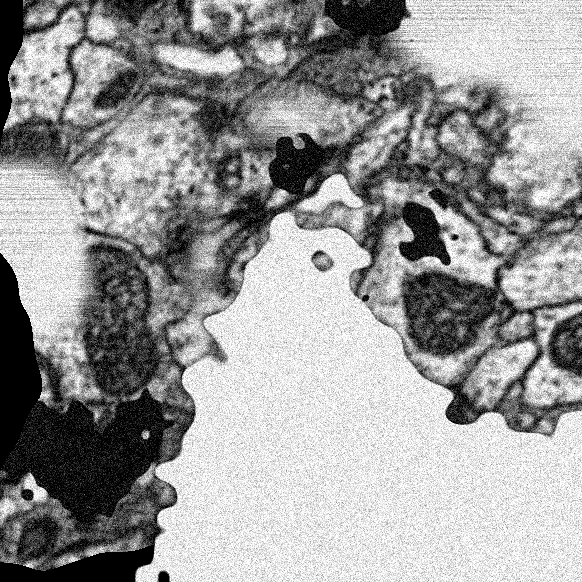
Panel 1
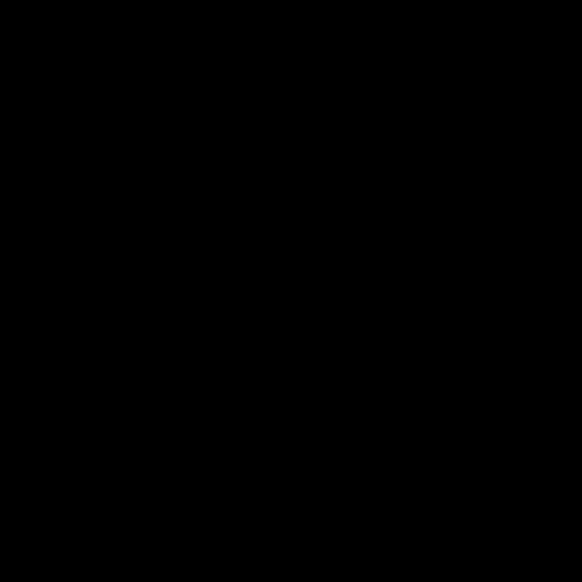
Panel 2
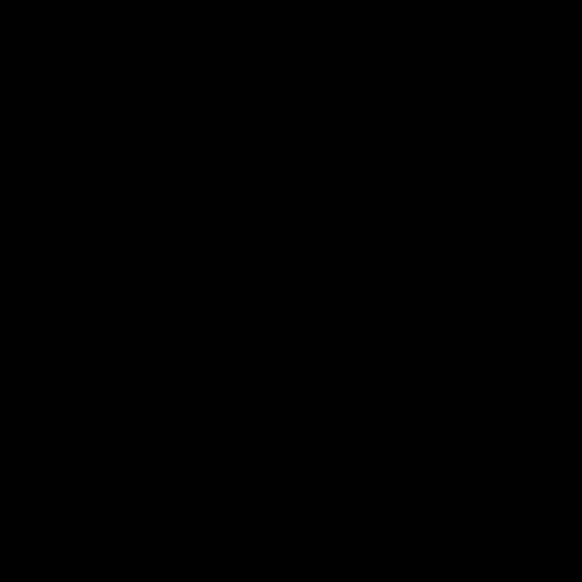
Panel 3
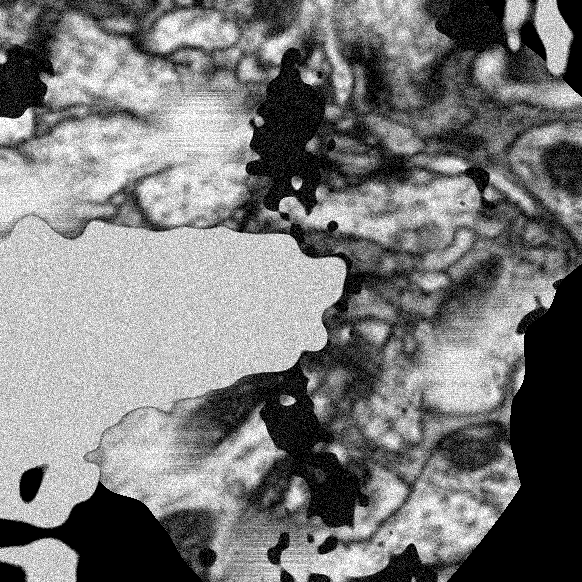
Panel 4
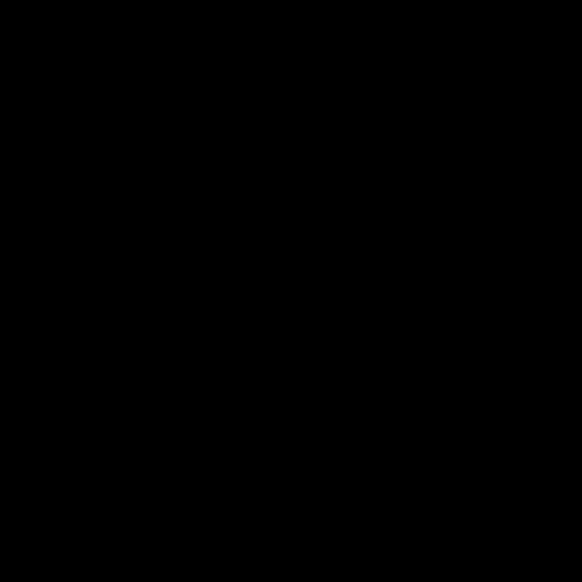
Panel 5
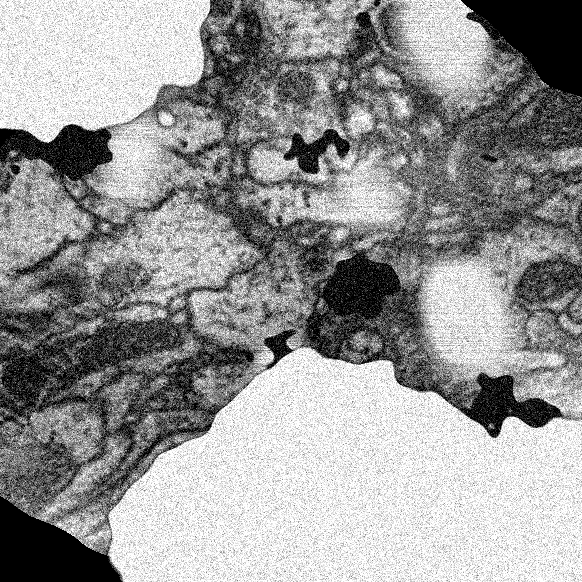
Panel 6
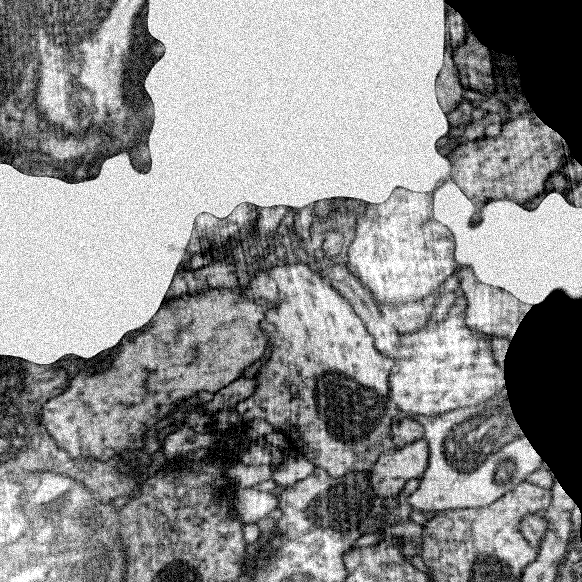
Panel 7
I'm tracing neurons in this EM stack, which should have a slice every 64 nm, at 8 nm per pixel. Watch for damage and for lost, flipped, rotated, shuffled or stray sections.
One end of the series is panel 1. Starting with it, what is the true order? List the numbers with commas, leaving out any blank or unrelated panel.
1, 7, 4, 6

